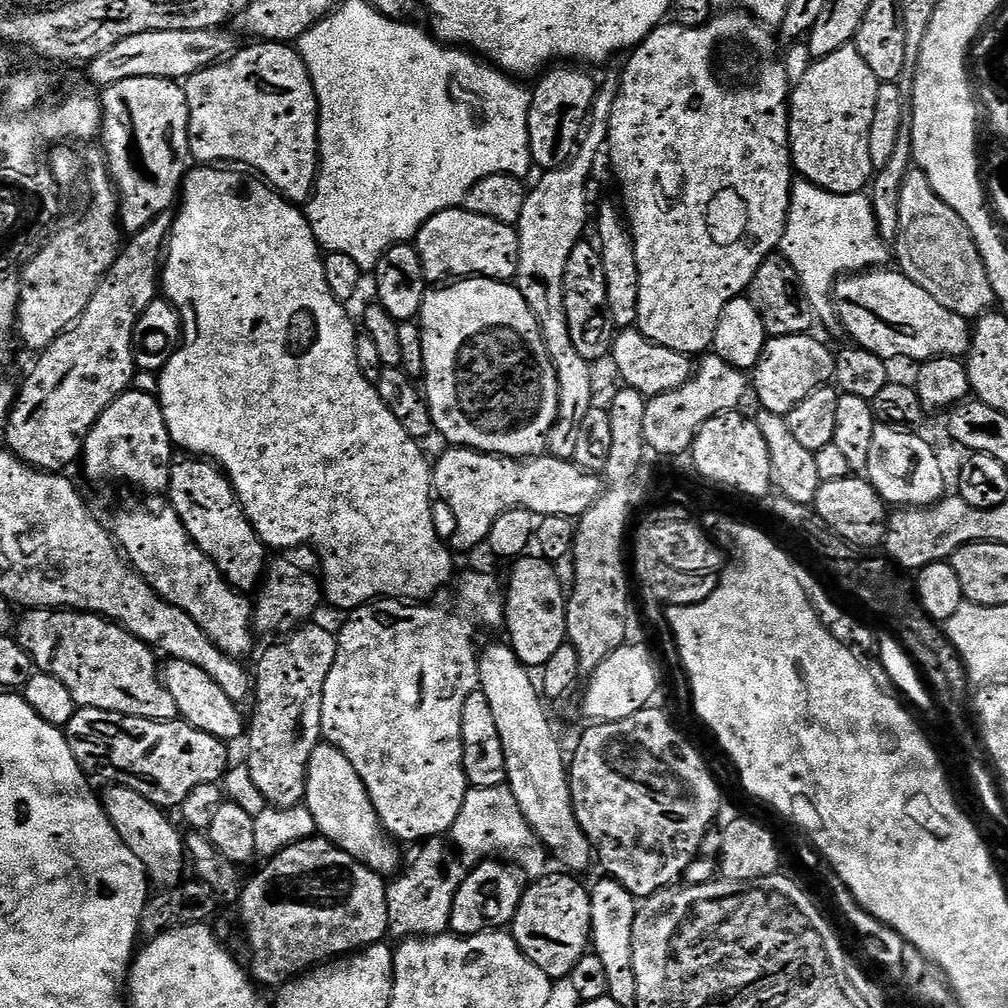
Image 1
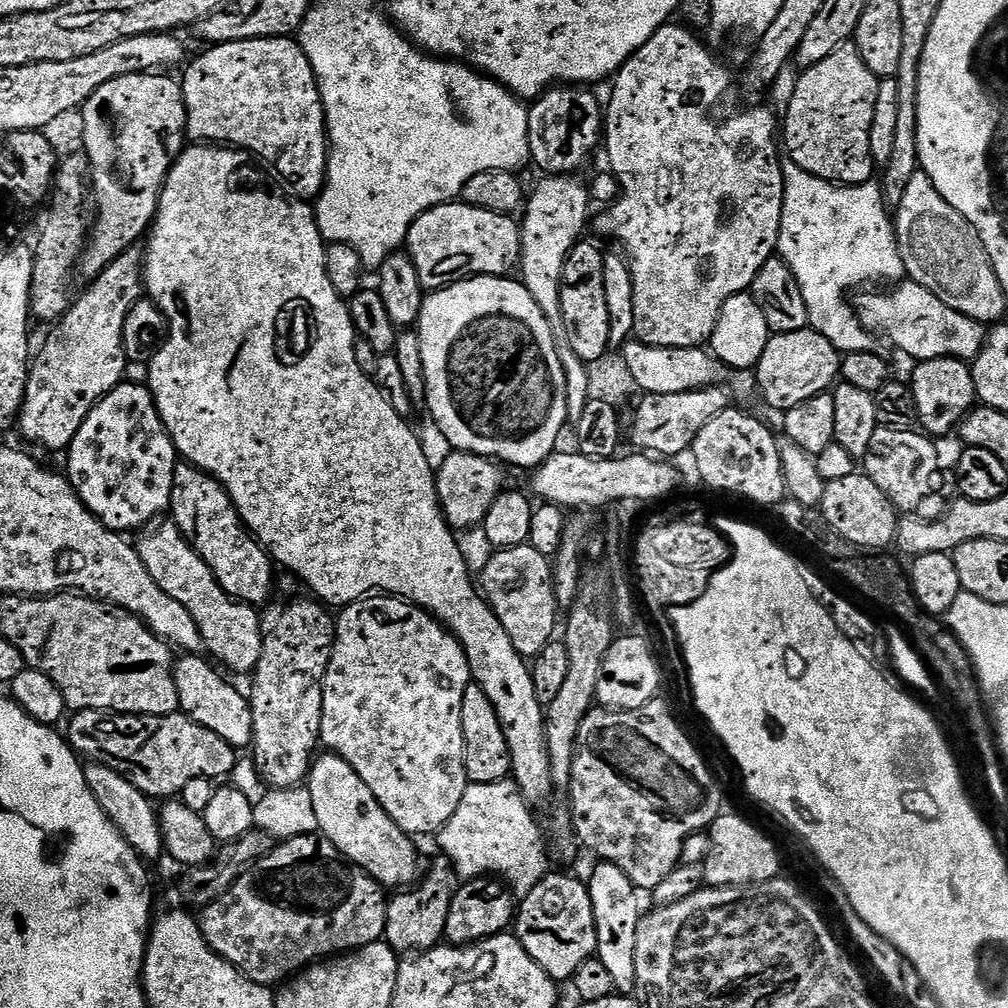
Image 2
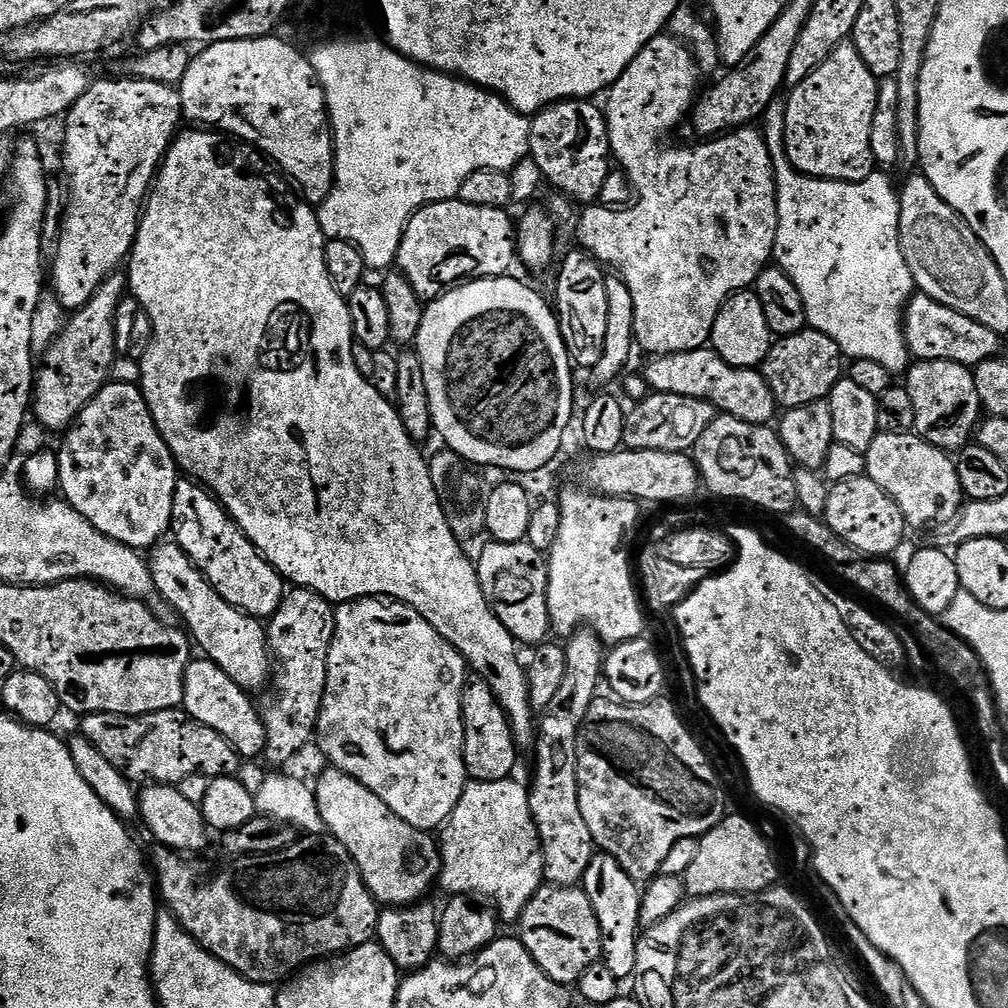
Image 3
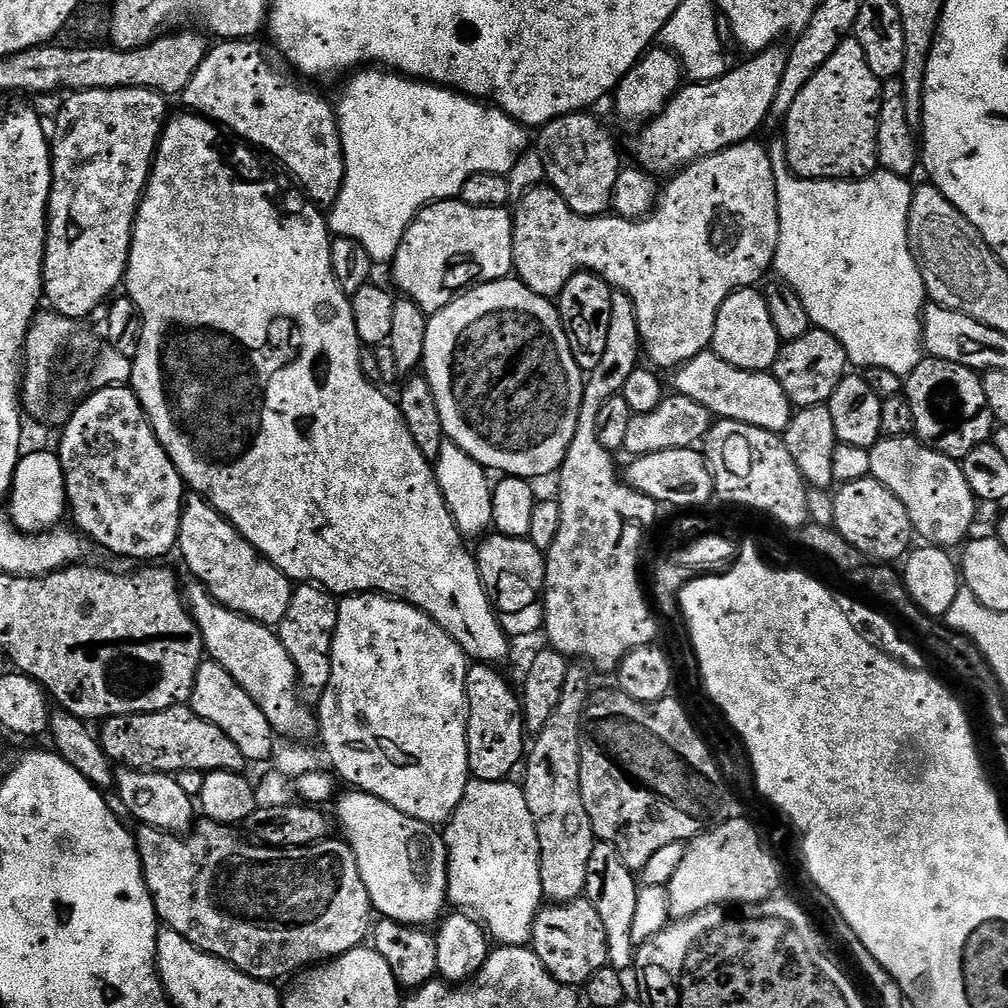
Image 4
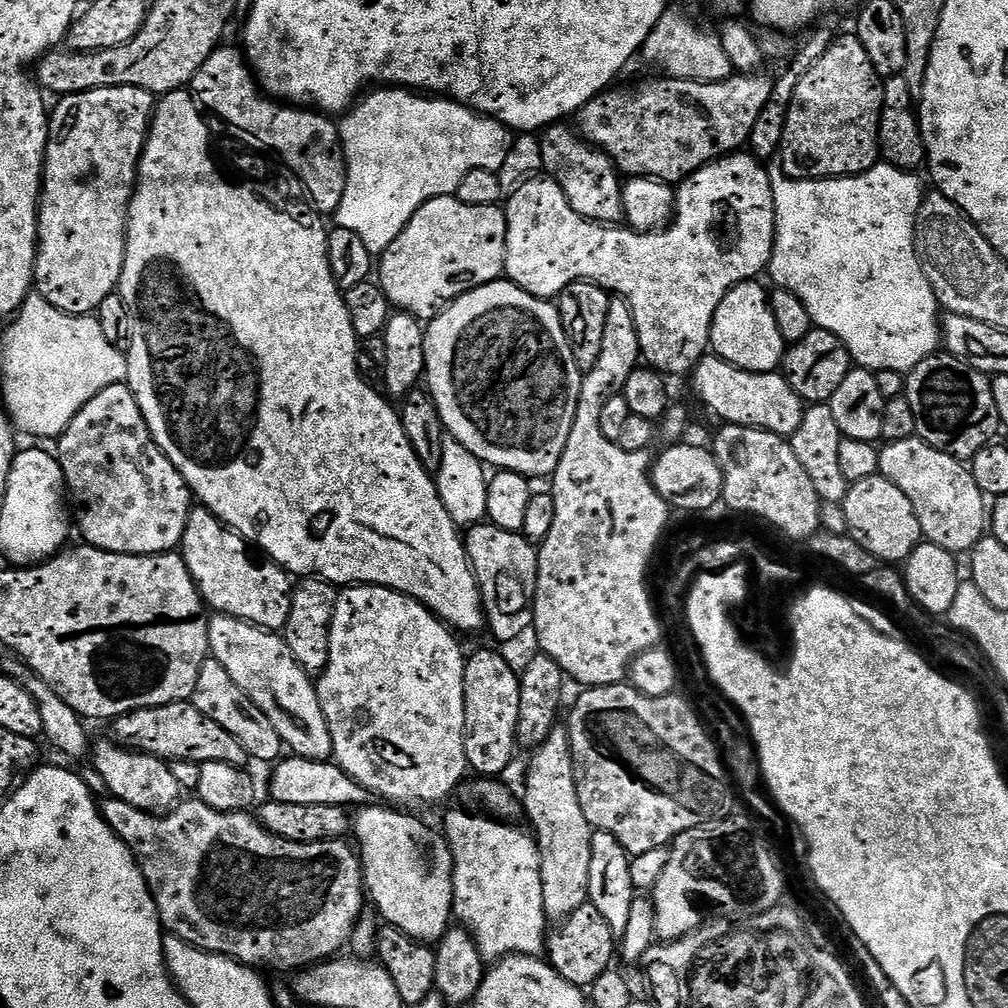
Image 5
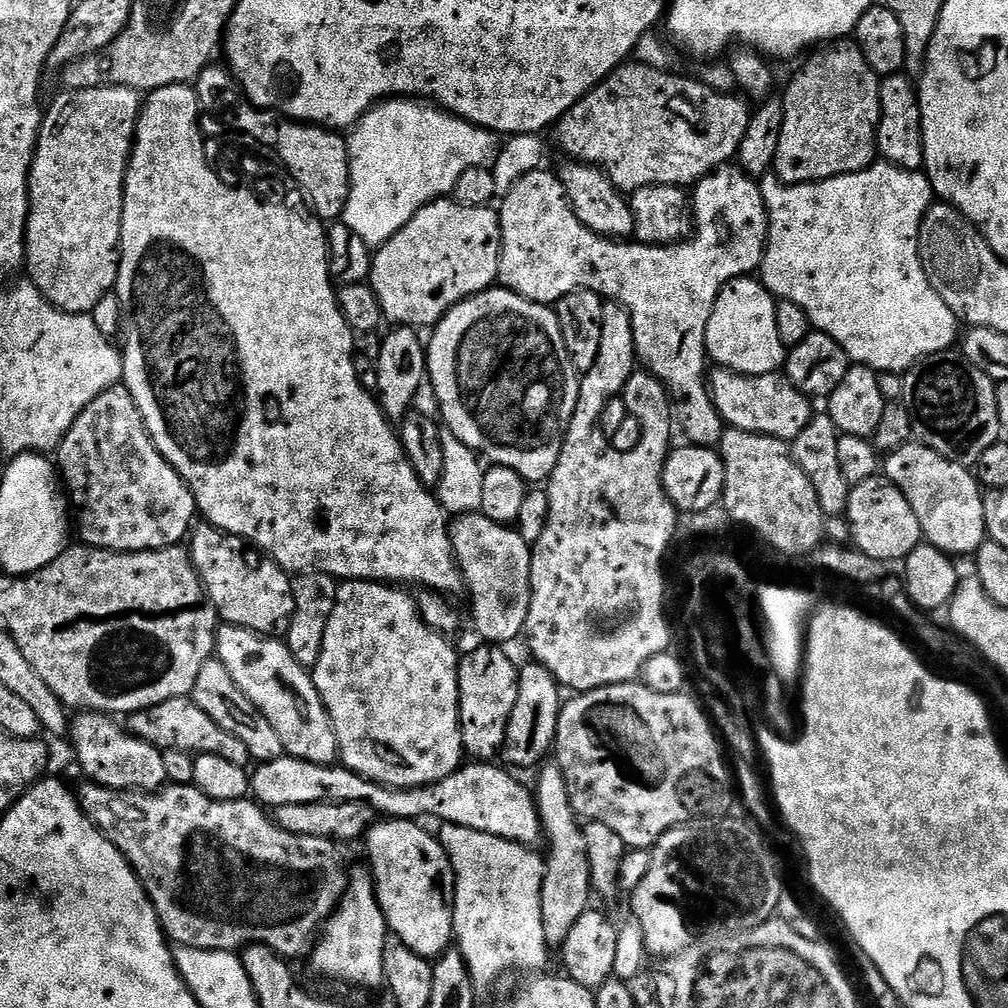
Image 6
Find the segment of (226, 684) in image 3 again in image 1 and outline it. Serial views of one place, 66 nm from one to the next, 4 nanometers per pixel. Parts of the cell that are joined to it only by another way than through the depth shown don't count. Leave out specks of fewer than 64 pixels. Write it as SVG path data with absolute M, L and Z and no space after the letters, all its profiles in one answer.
M169 659L167 663L168 665L165 668L163 665L162 668L162 679L170 690L170 698L174 698L178 706L179 719L206 734L214 734L214 738L225 742L233 742L232 740L238 739L239 736L241 739L245 735L246 716L245 713L244 716L240 713L241 705L232 700L230 694L226 694L226 690L222 690L218 682L214 682L214 678L210 678L206 670L185 660Z

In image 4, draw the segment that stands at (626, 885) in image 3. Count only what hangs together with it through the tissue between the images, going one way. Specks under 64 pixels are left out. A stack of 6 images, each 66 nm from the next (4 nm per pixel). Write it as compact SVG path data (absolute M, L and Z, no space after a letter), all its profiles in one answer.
M596 843L594 854L590 854L586 899L594 906L594 910L598 910L598 918L602 918L602 926L606 930L608 964L611 967L621 970L633 967L638 947L631 940L631 930L638 896L638 880L633 869L620 861L620 856L614 850L614 846Z

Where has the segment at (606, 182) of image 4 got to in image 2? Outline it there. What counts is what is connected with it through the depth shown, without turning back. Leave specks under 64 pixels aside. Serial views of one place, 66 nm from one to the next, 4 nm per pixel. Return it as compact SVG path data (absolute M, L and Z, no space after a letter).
M553 86L540 97L539 100L535 101L528 108L528 155L530 157L531 163L534 165L537 164L541 168L541 173L550 175L550 176L567 176L569 174L579 173L579 168L584 168L588 164L588 159L596 152L596 147L601 147L602 144L602 133L605 131L604 126L604 116L602 115L602 104L596 101L595 91L589 90L584 86Z

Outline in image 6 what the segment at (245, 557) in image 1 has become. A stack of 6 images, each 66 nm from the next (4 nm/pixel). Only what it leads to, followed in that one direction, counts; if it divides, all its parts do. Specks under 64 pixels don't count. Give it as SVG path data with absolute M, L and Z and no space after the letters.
M207 522L201 525L200 529L197 527L191 533L190 555L217 617L224 624L233 624L260 636L283 637L292 624L294 614L293 577L255 544L246 543L242 537L231 536L220 528L213 528Z

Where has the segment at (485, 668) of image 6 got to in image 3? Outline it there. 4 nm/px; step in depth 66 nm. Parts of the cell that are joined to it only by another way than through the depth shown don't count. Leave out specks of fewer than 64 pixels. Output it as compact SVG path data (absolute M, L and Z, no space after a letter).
M472 678L465 683L464 701L464 765L469 777L478 782L498 782L507 780L516 768L518 749L512 736L508 715L502 710L494 690L487 680Z

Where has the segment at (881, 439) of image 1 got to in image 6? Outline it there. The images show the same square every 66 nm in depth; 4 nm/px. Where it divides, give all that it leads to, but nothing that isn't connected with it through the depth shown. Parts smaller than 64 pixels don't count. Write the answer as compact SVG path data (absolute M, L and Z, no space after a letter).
M913 442L897 452L887 453L882 472L888 483L906 494L906 502L910 502L914 514L918 514L918 522L924 531L923 539L933 548L959 558L971 557L984 545L988 535L984 492L980 481L965 465L946 459L924 444Z

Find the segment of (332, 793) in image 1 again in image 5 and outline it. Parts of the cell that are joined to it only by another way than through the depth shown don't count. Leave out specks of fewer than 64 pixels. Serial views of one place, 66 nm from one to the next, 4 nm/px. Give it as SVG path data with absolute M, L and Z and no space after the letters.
M379 806L361 807L354 816L354 836L356 832L355 843L358 845L358 855L360 857L360 867L364 869L364 887L367 895L376 903L376 908L385 916L387 923L391 927L402 930L408 936L412 936L421 942L438 942L448 931L450 925L454 920L454 913L452 910L452 851L448 849L447 839L439 831L431 832L422 821L416 816L407 816L407 811L397 810L392 806Z

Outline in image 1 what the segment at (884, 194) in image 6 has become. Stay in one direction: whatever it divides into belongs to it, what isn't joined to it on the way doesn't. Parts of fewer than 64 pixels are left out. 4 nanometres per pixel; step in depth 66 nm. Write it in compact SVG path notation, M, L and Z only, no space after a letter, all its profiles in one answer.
M797 179L792 185L792 197L788 207L788 221L784 223L784 233L780 239L779 251L794 266L802 286L806 290L806 298L810 298L812 311L816 313L817 321L828 328L836 328L836 306L832 299L832 289L836 281L849 275L859 274L865 270L876 270L888 260L889 245L880 237L876 226L876 215L872 209L872 201L867 195L855 192L839 196L833 192L814 186L809 180Z

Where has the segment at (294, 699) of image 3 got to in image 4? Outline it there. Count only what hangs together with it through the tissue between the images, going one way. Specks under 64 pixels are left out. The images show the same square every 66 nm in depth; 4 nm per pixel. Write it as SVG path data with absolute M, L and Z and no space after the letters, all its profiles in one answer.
M304 582L293 587L290 610L286 610L286 618L282 618L278 625L282 646L286 646L286 654L290 654L296 667L299 687L304 690L309 688L313 694L323 692L330 682L332 643L338 626L339 609L337 597L327 588L315 582Z

